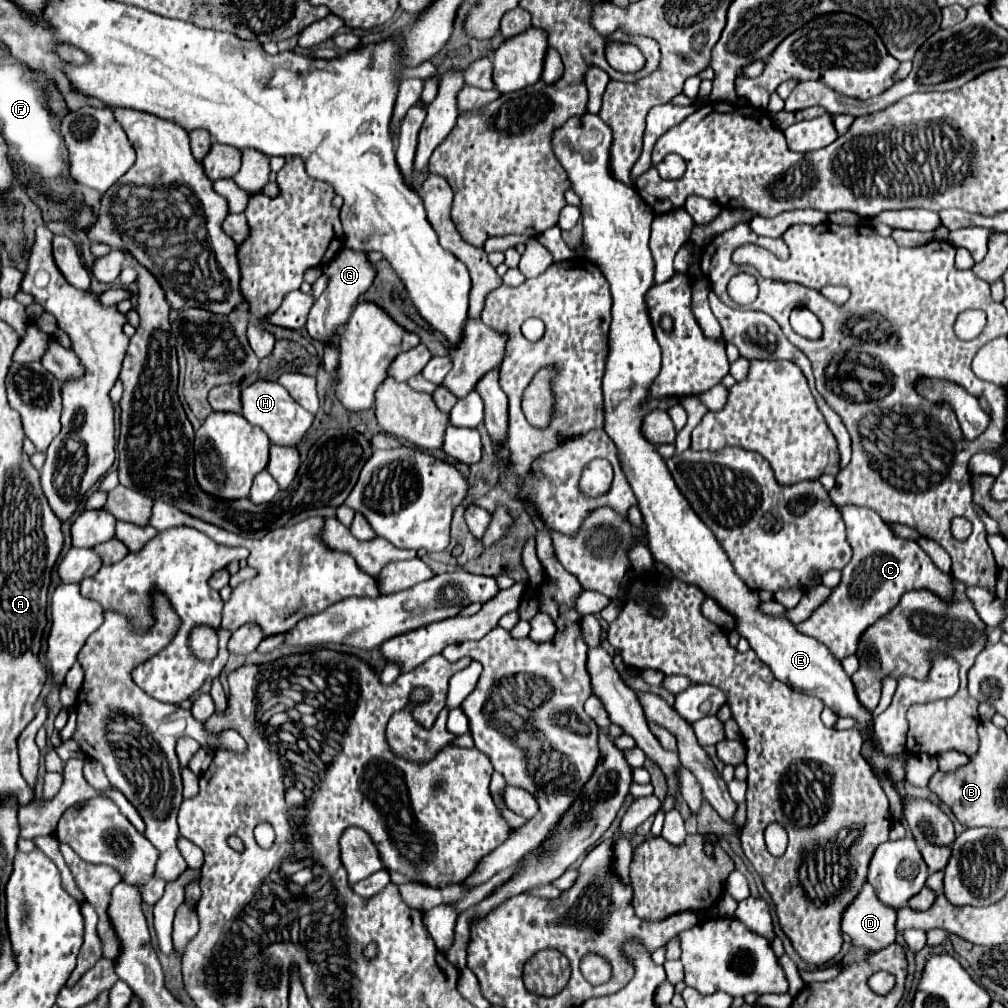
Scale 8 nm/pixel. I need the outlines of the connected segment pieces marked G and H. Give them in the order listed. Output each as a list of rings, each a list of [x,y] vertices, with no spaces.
[[[346,249],[324,267],[324,275],[328,277],[328,286],[324,289],[324,293],[314,301],[310,315],[308,315],[306,329],[312,339],[316,339],[324,345],[332,345],[332,343],[336,343],[338,329],[342,325],[346,325],[346,321],[350,319],[350,313],[352,313],[354,305],[358,303],[360,295],[366,293],[366,289],[372,285],[372,281],[376,277],[376,267],[368,259],[366,251],[354,253],[352,249]]]
[[[264,379],[252,383],[242,391],[242,415],[252,425],[260,427],[274,445],[292,445],[292,447],[296,447],[304,439],[306,431],[314,421],[314,415],[306,413],[306,409],[302,409],[282,385],[278,385],[276,381],[264,381]]]

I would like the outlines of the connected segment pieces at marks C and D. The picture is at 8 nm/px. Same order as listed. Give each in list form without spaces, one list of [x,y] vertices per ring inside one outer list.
[[[846,505],[840,509],[840,513],[846,523],[848,543],[854,549],[854,557],[842,569],[842,581],[836,589],[832,589],[830,599],[822,607],[818,607],[808,621],[800,623],[798,631],[818,639],[830,649],[834,657],[844,659],[856,653],[862,633],[870,625],[874,625],[874,621],[890,613],[890,609],[898,605],[900,597],[906,591],[930,589],[936,595],[950,597],[952,583],[950,575],[942,573],[916,541],[896,537],[874,509]]]
[[[864,883],[862,893],[844,913],[842,929],[852,937],[854,945],[878,951],[896,941],[896,909],[882,905],[872,885]]]

